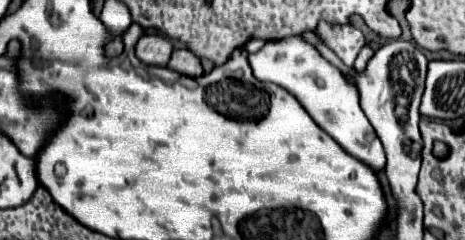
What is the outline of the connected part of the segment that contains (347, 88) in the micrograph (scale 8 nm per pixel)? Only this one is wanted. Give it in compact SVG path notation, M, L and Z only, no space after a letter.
M290 36L280 42L266 44L260 52L250 54L248 62L258 80L274 82L274 84L286 88L290 94L294 94L296 100L304 106L304 110L310 114L310 118L328 136L332 136L350 156L358 158L360 162L370 166L374 172L384 170L384 166L386 166L384 148L360 108L358 88L354 84L346 82L342 72L338 68L334 68L328 60L324 60L316 48L312 48L300 36Z

